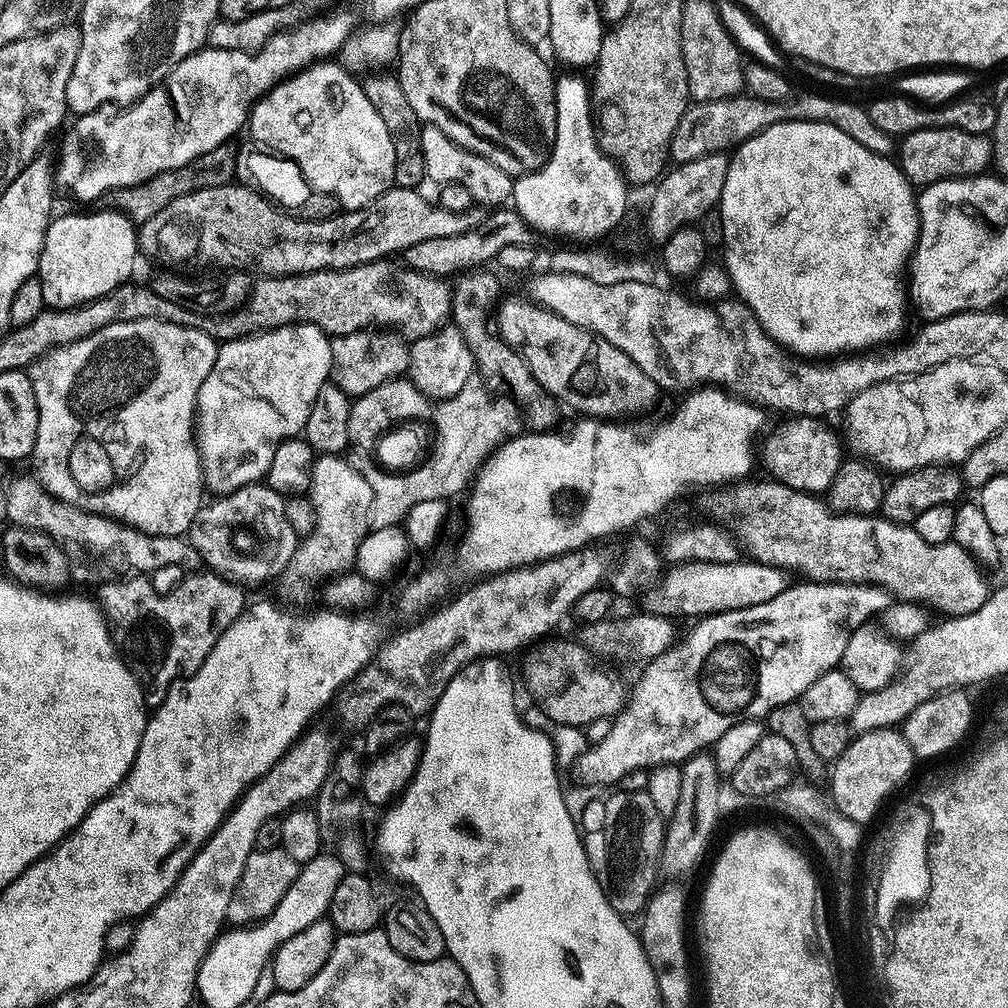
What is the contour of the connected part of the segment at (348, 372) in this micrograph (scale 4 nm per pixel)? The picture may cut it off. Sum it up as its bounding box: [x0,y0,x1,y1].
[331,330,409,398]

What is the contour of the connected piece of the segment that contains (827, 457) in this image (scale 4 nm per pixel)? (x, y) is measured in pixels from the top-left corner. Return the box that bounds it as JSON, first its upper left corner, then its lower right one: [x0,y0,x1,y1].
[764,416,842,494]

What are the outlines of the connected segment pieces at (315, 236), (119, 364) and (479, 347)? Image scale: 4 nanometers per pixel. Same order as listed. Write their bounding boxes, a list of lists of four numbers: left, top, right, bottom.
[[138,182,486,277],[30,320,217,536],[450,270,553,430]]

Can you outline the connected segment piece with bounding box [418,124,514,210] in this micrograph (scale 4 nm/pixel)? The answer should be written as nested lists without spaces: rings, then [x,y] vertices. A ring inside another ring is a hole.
[[[424,124],[418,132],[418,151],[421,162],[424,163],[424,175],[440,184],[457,184],[470,190],[473,201],[488,210],[496,210],[507,205],[512,199],[514,177],[506,174],[494,162],[482,158],[482,154],[466,150],[458,146],[438,126]],[[505,203],[505,204],[504,204]]]

